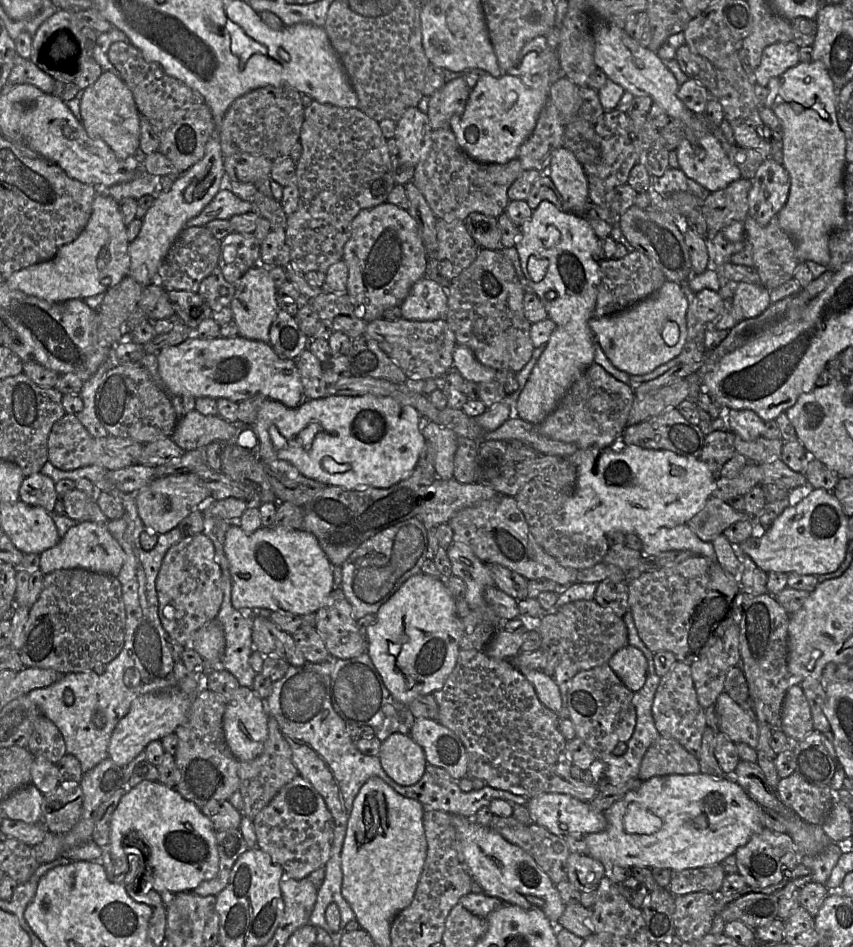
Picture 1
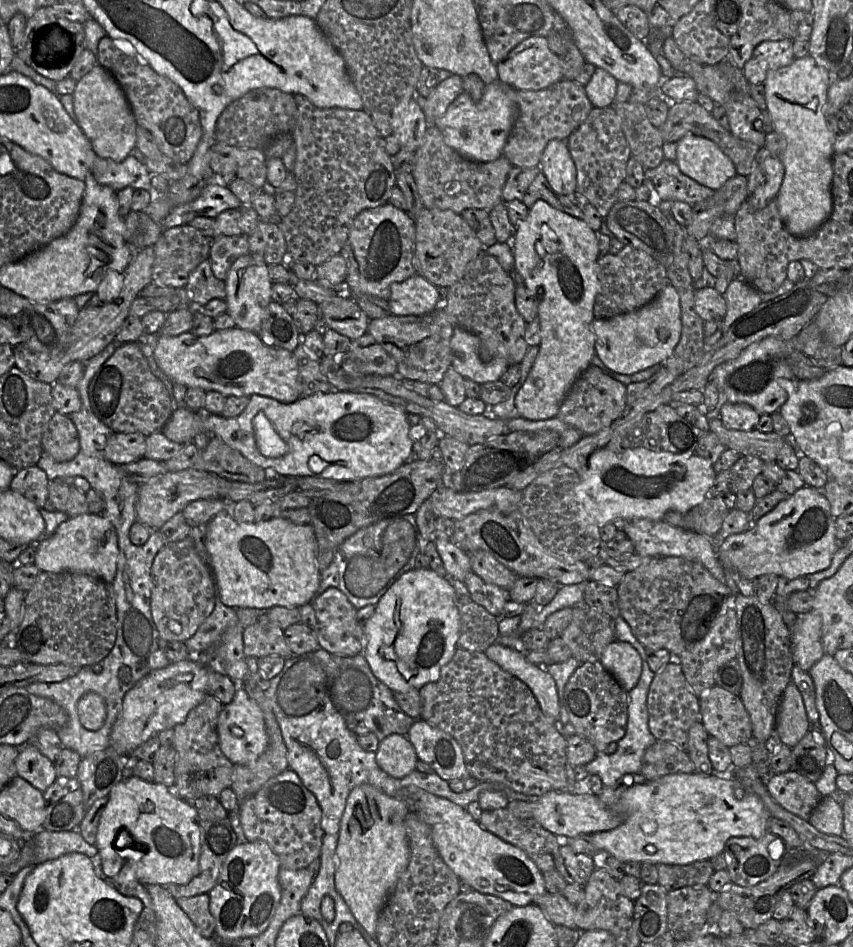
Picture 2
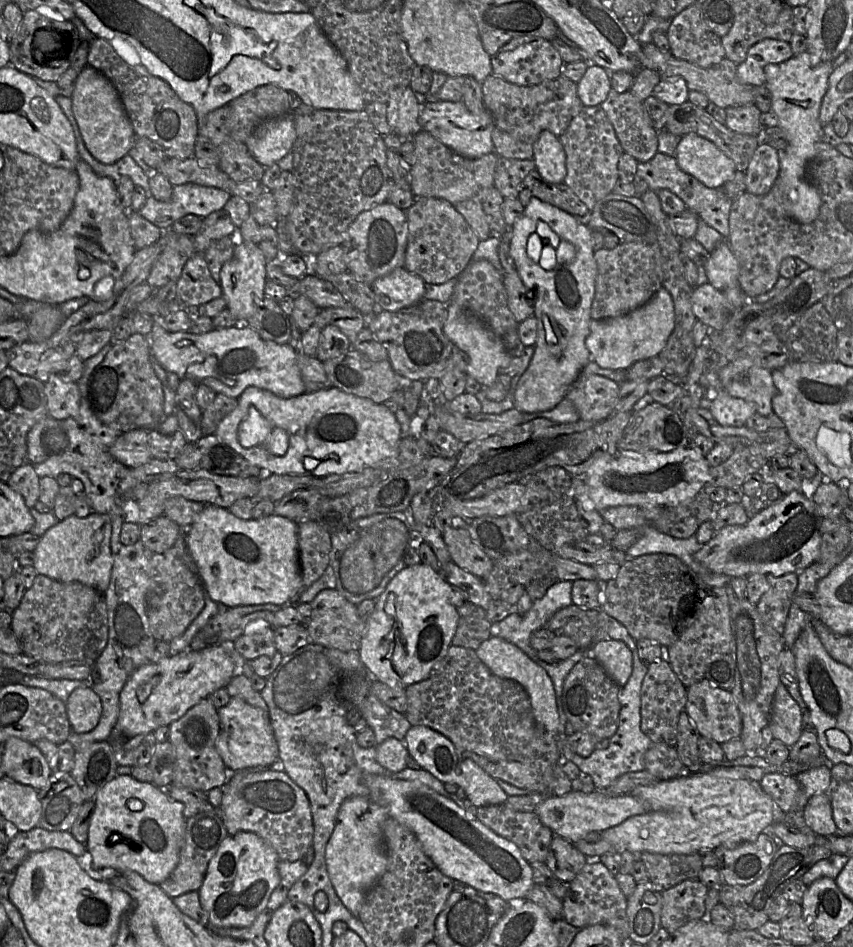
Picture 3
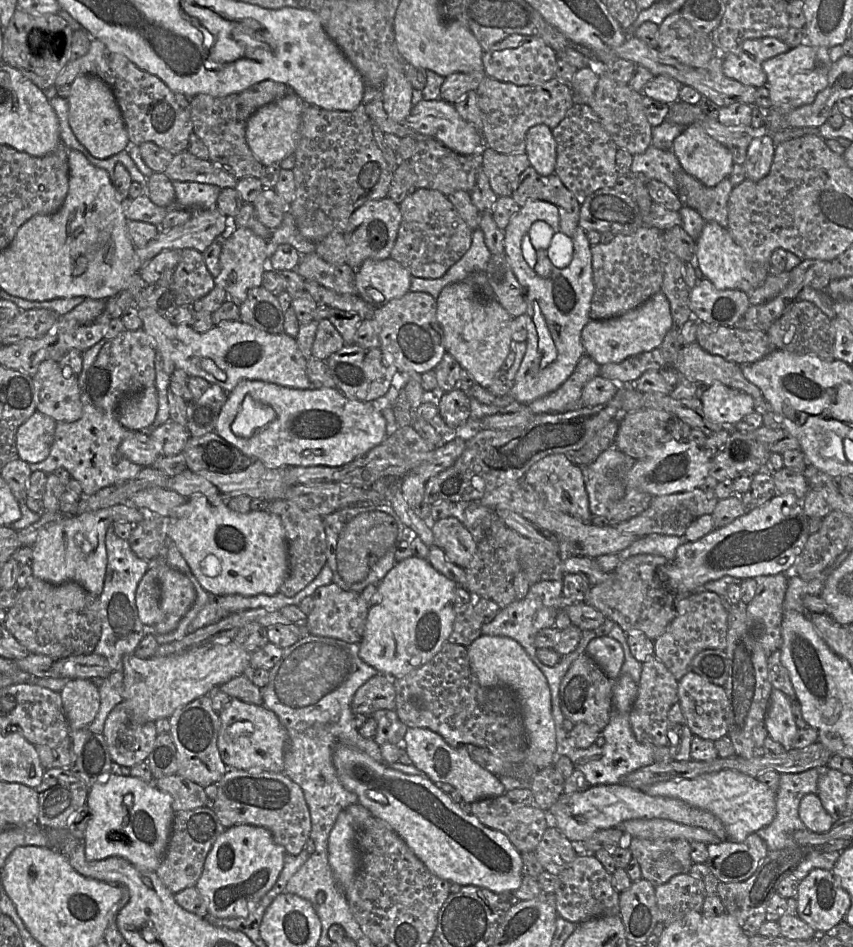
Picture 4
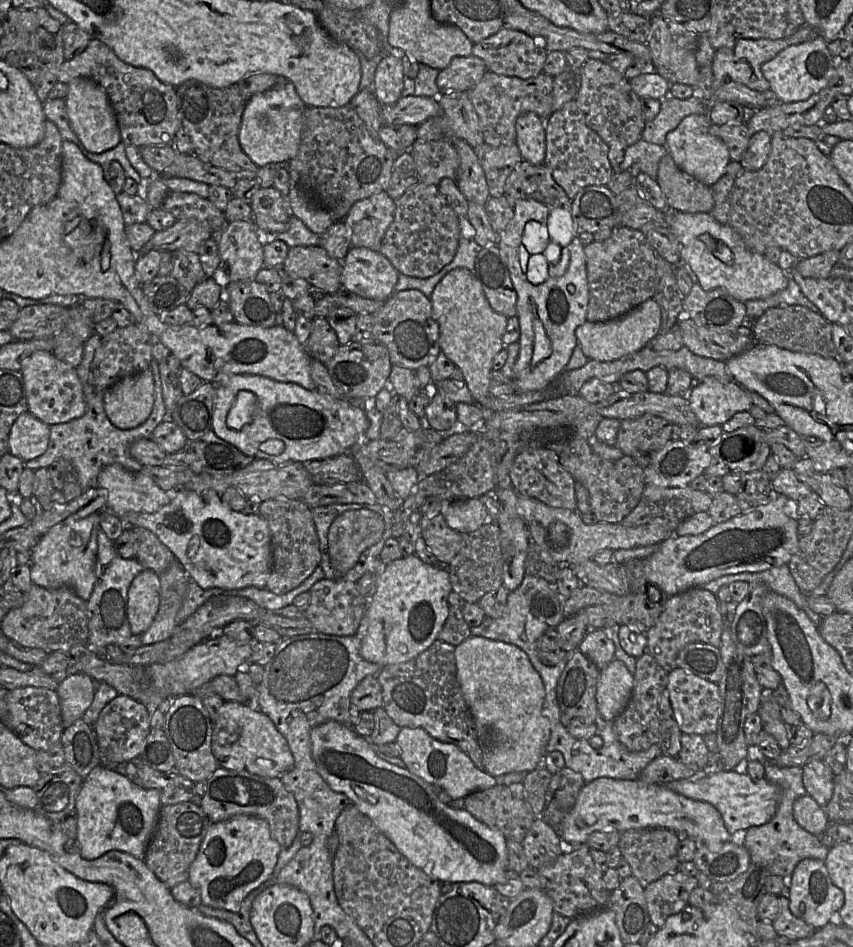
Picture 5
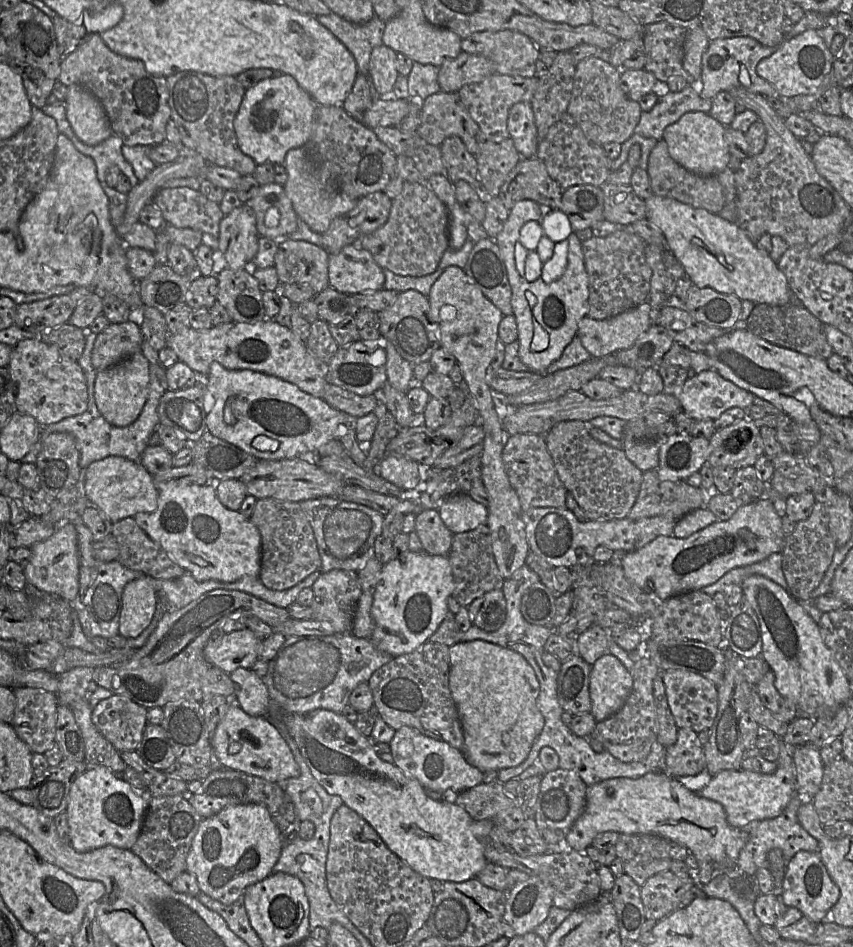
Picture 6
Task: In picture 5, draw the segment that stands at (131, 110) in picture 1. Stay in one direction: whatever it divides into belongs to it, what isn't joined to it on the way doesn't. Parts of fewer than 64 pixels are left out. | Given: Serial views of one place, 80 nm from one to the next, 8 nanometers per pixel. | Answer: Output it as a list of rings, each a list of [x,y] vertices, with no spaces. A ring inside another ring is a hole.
[[[77,77],[69,82],[66,107],[71,129],[89,152],[99,154],[121,142],[116,115],[108,96],[103,87],[93,80]]]

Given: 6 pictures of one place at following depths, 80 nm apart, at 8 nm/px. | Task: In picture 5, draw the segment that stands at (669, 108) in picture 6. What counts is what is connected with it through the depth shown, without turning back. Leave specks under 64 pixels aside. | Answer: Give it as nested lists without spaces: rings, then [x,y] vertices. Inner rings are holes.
[[[698,93],[688,99],[677,99],[670,95],[661,100],[659,114],[645,123],[642,139],[647,142],[666,146],[667,134],[677,128],[681,121],[692,114],[706,115],[705,101]]]

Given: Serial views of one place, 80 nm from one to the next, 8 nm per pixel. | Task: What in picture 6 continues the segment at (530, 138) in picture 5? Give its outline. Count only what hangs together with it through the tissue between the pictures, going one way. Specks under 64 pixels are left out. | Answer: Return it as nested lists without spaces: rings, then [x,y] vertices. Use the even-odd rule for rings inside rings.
[[[529,102],[514,104],[508,114],[507,129],[522,159],[537,158],[539,138]]]

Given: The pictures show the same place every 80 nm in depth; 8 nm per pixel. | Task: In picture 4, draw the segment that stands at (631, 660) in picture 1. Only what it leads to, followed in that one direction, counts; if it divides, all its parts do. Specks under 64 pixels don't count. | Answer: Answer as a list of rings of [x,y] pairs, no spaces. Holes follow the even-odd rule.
[[[609,636],[596,637],[587,645],[585,654],[590,656],[612,680],[621,675],[624,650],[617,640]]]

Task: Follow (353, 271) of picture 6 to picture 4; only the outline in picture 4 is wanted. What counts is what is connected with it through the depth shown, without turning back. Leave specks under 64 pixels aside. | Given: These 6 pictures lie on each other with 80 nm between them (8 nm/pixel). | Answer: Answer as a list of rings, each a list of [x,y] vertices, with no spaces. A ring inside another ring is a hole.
[[[391,258],[384,260],[367,259],[355,270],[357,296],[376,308],[410,292],[411,279],[409,271]]]

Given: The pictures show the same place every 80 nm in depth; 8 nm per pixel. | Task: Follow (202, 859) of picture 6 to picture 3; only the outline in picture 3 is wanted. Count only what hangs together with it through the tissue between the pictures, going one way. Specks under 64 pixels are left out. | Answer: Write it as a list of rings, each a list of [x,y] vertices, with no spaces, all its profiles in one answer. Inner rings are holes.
[[[240,831],[224,839],[208,864],[199,889],[201,905],[209,914],[209,922],[220,928],[250,926],[266,908],[272,892],[280,883],[280,861],[269,843],[253,832]]]

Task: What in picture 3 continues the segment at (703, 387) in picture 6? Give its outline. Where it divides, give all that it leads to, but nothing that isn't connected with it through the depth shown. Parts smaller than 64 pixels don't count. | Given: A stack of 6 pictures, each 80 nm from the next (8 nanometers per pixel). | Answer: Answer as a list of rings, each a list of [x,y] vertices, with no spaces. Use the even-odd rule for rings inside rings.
[[[721,390],[711,401],[709,411],[722,425],[741,427],[756,411],[754,403],[729,395]]]

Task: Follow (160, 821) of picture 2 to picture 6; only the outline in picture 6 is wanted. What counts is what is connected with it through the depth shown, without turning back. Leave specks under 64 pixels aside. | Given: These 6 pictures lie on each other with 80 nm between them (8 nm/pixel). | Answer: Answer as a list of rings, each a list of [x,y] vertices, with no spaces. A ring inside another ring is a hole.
[[[89,767],[71,784],[65,810],[70,845],[78,852],[104,846],[131,850],[141,830],[150,794],[136,792],[106,767]]]

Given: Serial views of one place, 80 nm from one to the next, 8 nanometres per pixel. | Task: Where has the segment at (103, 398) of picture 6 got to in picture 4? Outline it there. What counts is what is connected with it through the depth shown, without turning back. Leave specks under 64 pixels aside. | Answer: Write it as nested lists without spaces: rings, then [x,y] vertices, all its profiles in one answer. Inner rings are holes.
[[[155,385],[125,399],[117,409],[117,418],[124,428],[141,431],[153,423],[157,410],[158,396]]]

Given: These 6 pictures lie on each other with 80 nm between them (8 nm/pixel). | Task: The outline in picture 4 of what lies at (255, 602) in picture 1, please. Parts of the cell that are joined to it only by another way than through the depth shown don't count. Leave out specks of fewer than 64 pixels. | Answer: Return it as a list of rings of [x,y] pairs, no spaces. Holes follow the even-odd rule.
[[[202,494],[186,498],[186,513],[169,520],[168,538],[176,545],[202,588],[215,596],[279,593],[288,573],[287,544],[280,517],[269,511],[238,513],[226,507],[222,500]]]

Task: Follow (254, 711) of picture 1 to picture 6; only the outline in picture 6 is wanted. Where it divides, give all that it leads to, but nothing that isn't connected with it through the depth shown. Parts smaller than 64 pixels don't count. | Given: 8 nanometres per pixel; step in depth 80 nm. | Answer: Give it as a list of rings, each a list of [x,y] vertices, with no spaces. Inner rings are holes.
[[[236,703],[228,706],[211,736],[211,744],[214,759],[220,767],[260,777],[272,783],[282,783],[300,775],[299,766],[287,741],[271,720],[266,716],[250,716]]]

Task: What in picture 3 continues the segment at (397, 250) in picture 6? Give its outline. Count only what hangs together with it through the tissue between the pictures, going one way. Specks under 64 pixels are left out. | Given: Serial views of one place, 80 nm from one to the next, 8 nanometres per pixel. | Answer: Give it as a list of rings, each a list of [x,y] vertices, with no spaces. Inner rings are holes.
[[[418,197],[406,211],[408,240],[404,268],[420,276],[427,284],[443,284],[457,277],[472,261],[480,239],[464,217],[448,201],[433,197]]]

